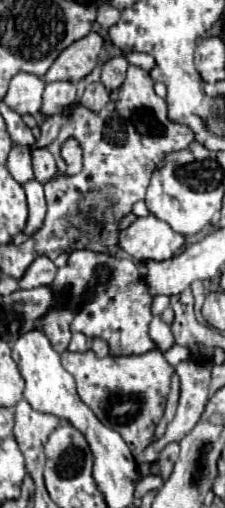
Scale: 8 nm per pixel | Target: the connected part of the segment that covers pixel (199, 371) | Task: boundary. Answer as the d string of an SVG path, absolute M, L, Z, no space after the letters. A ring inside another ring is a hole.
M185 359L175 371L181 379L181 399L175 419L167 425L163 439L153 441L137 455L137 463L155 463L161 449L171 441L181 441L197 425L205 411L209 399L209 369L193 359Z

